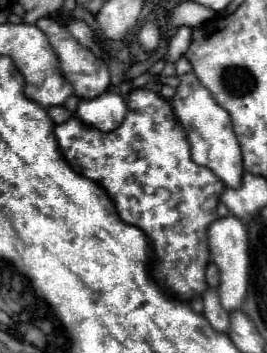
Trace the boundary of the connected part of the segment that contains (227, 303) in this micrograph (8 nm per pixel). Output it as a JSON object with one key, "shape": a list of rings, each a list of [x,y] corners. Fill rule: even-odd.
{"shape":[[[230,216],[218,218],[208,226],[208,250],[210,250],[210,260],[218,266],[220,270],[220,302],[224,310],[236,310],[242,306],[246,288],[248,288],[248,238],[246,238],[246,226]]]}

